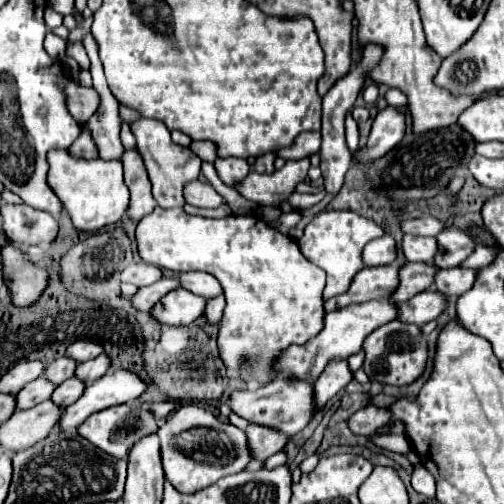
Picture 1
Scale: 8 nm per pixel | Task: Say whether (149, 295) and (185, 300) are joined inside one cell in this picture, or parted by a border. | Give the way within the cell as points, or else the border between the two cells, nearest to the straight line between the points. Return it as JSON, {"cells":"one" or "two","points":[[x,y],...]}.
{"cells":"two","points":[[149,311],[150,308],[154,307],[154,304],[157,304],[158,300],[162,299],[162,296],[165,296],[173,289],[178,289],[180,286]]}

